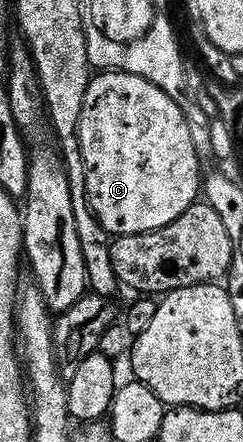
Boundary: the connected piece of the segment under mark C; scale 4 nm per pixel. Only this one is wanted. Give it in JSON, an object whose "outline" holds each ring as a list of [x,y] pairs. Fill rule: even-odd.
{"outline":[[[116,69],[94,73],[87,84],[77,134],[86,170],[86,195],[94,216],[108,235],[163,228],[163,224],[171,224],[171,220],[198,201],[203,186],[203,166],[196,158],[186,121],[174,100],[143,76]]]}

